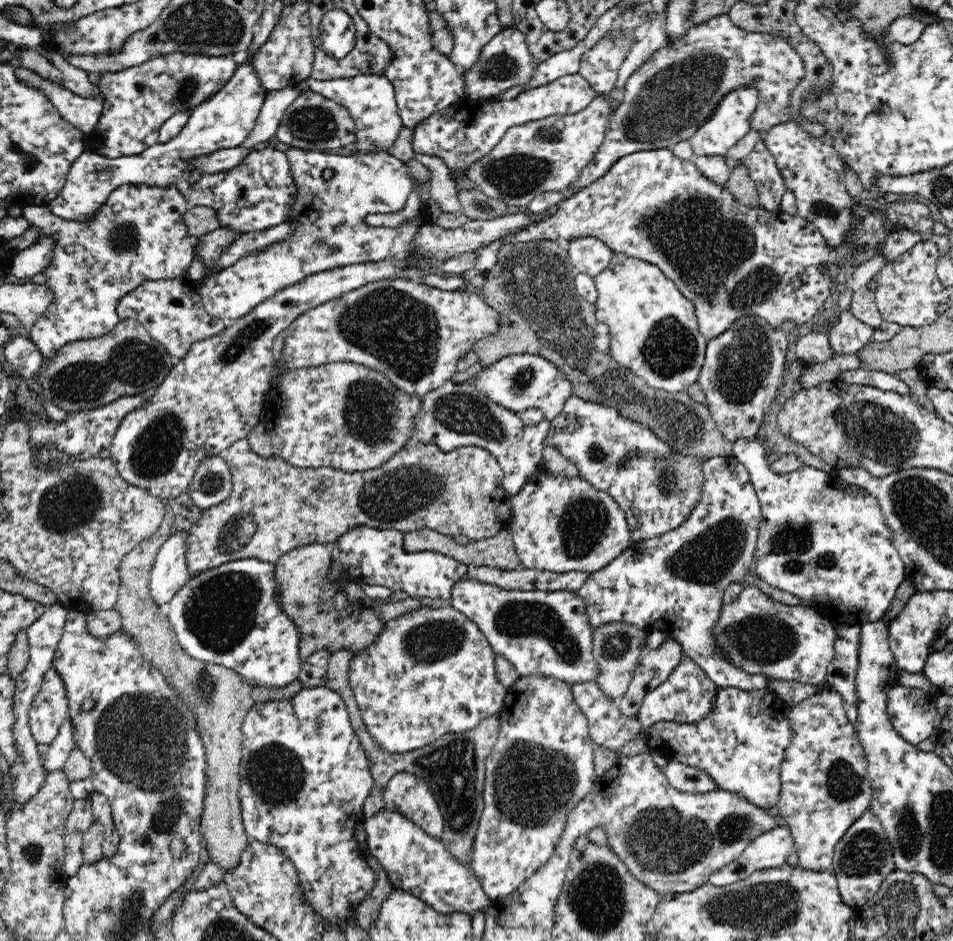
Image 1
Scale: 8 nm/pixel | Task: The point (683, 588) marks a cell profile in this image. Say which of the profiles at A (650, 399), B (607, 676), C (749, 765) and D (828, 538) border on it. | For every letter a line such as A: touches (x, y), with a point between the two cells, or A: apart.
A: touches (718, 455)
B: touches (623, 621)
C: touches (743, 688)
D: touches (756, 496)

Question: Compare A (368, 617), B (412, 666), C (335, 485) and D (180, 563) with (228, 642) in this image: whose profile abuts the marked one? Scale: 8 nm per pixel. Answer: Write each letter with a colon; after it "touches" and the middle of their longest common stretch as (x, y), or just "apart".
A: touches (287, 613)
B: apart
C: touches (234, 559)
D: touches (179, 588)

